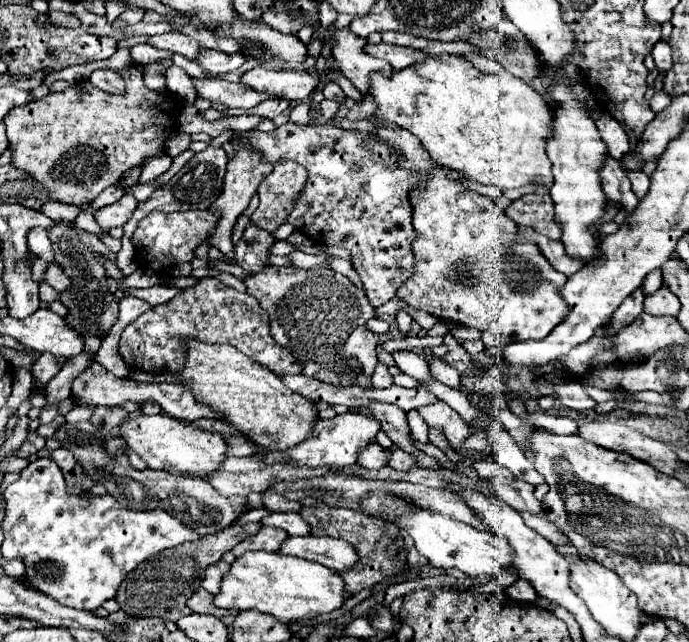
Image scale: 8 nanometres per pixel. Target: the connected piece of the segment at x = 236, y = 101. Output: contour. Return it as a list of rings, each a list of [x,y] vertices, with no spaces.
[[[197,80],[195,82],[195,90],[199,96],[209,98],[211,102],[221,102],[229,108],[253,108],[257,104],[261,104],[263,100],[269,100],[271,94],[259,94],[255,90],[251,90],[249,86],[243,84],[231,84],[227,80]]]

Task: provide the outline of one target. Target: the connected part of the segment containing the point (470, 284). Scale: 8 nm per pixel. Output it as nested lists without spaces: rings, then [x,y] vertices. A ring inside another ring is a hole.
[[[365,96],[363,102],[347,98],[335,118],[377,120],[385,128],[377,128],[375,136],[391,142],[405,156],[399,164],[427,178],[423,190],[411,192],[413,228],[417,232],[411,250],[415,272],[399,288],[397,296],[409,306],[435,314],[445,322],[457,322],[479,330],[485,346],[545,338],[559,320],[567,316],[567,302],[563,302],[563,296],[559,294],[567,276],[549,264],[537,244],[531,238],[525,238],[519,232],[519,226],[511,222],[489,196],[463,188],[457,182],[463,178],[461,174],[433,166],[433,160],[421,146],[419,138],[409,130],[377,118],[375,106],[377,104],[371,96]],[[491,320],[495,320],[507,336],[501,336],[501,332],[489,334],[487,324]]]

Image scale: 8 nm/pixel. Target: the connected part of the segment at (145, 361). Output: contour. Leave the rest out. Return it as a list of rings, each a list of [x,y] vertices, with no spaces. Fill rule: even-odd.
[[[201,278],[199,284],[185,288],[183,294],[175,296],[167,304],[155,306],[131,322],[119,340],[119,354],[131,370],[141,372],[171,372],[183,366],[183,338],[195,338],[211,344],[231,344],[251,360],[267,366],[277,376],[299,374],[303,362],[295,360],[293,354],[273,342],[267,322],[267,312],[259,306],[251,294],[241,294],[217,278]]]

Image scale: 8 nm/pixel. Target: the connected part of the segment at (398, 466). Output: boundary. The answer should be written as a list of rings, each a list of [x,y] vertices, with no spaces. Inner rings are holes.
[[[393,446],[393,458],[391,458],[389,464],[395,470],[411,470],[413,466],[417,466],[417,462],[415,462],[415,458],[411,454],[405,454],[403,450],[399,450],[395,446]]]

